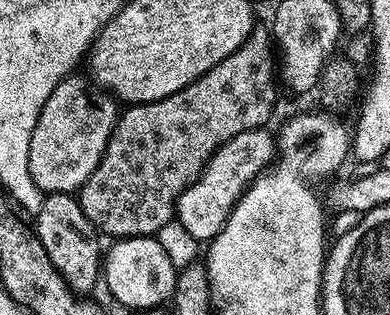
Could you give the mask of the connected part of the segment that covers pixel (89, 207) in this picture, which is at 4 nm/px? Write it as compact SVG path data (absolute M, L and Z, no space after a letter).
M255 26L250 36L220 65L208 69L184 89L151 103L127 106L118 116L112 137L100 157L100 165L77 192L76 198L84 209L84 217L92 221L103 236L114 235L115 240L154 237L162 226L176 215L178 199L206 169L210 158L228 141L245 131L257 131L267 126L274 111L276 83L276 44L269 26Z

